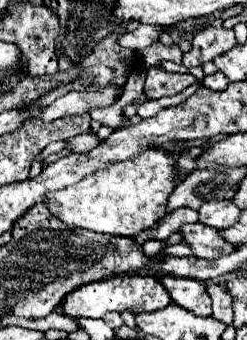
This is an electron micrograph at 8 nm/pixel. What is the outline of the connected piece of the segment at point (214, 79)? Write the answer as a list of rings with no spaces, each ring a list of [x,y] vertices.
[[[217,71],[217,73],[209,75],[209,77],[205,77],[203,79],[203,85],[209,87],[209,89],[213,89],[213,91],[223,91],[229,85],[229,79],[225,79],[221,71]]]

